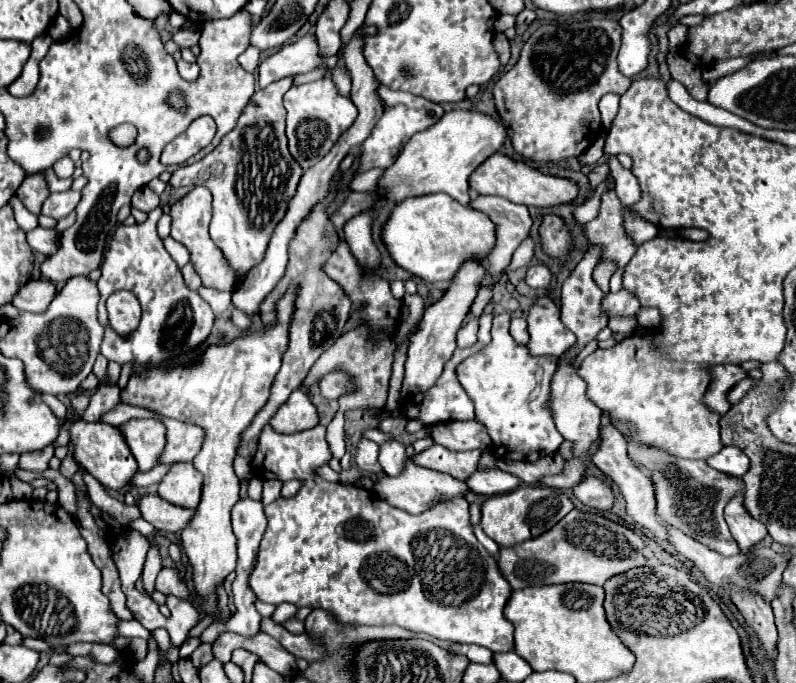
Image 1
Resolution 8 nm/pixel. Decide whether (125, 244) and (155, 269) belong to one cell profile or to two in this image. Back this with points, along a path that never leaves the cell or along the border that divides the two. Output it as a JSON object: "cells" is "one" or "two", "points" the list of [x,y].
{"cells":"one","points":[[130,254],[147,261],[152,271]]}

